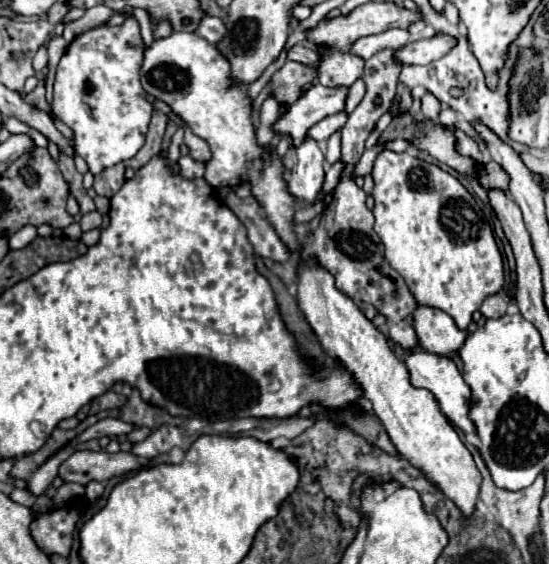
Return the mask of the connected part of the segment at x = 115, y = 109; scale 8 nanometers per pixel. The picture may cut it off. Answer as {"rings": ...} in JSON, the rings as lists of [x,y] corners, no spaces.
{"rings":[[[133,16],[121,26],[101,24],[75,36],[61,56],[51,108],[53,114],[73,130],[75,150],[87,162],[91,174],[99,174],[103,168],[133,158],[145,142],[153,106],[139,80],[141,64],[143,40]]]}

